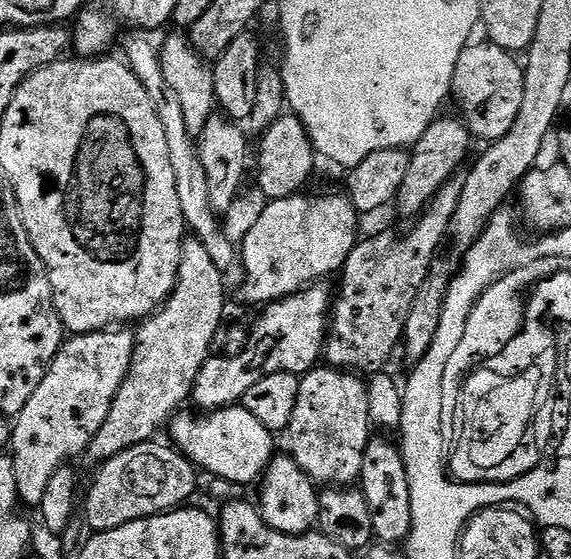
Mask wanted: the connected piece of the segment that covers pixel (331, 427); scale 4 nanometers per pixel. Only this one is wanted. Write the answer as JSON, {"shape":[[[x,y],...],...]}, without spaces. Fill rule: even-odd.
{"shape":[[[313,368],[299,377],[297,407],[293,407],[293,419],[285,430],[285,437],[291,440],[289,453],[316,486],[351,487],[358,482],[367,443],[373,436],[367,381],[343,371],[338,377],[347,389],[323,389],[322,383],[315,381],[319,372],[318,368]]]}

